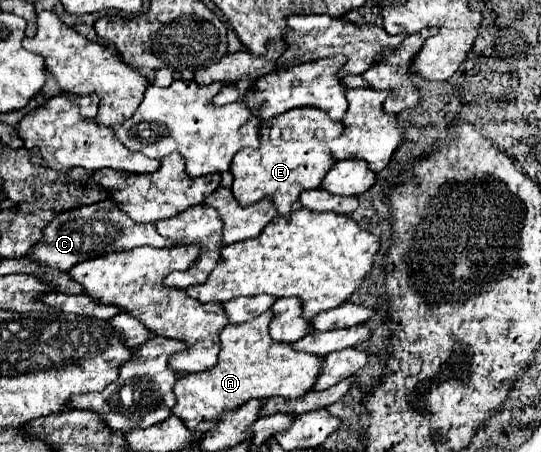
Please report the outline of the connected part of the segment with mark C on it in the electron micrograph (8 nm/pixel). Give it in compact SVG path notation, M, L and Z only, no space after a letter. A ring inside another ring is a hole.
M101 200L97 204L59 212L43 228L41 240L37 244L33 244L33 248L29 250L27 256L45 264L47 268L59 268L65 272L81 260L89 260L93 256L101 256L107 252L123 252L123 250L131 250L135 246L171 248L177 244L175 240L163 238L155 230L155 224L127 224L127 222L133 222L133 220L129 220L129 216L125 216L111 200Z

